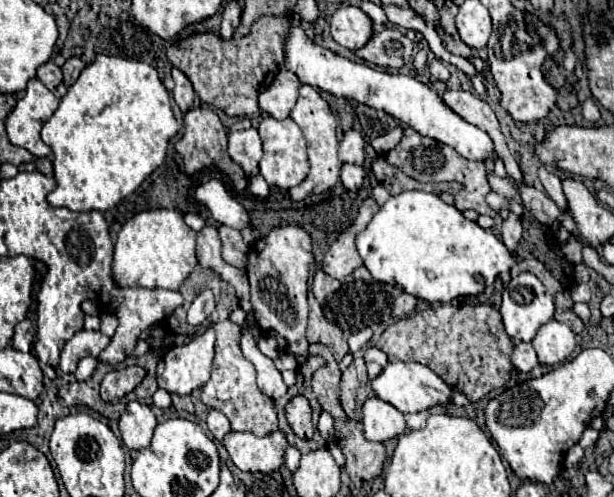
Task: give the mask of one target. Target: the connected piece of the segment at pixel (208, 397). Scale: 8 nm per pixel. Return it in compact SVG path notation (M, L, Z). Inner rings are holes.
M218 321L218 323L206 323L202 327L198 327L191 335L175 336L174 344L182 345L196 339L198 335L202 335L202 331L206 331L208 327L212 327L216 331L216 359L214 359L214 371L210 381L204 385L202 391L202 401L212 407L222 411L230 423L232 423L232 431L250 431L258 437L270 435L274 431L278 431L278 417L276 417L276 409L274 409L274 401L270 397L266 397L258 385L256 385L256 371L254 365L250 361L244 359L240 347L238 347L238 339L240 339L240 325L232 323L232 321Z

